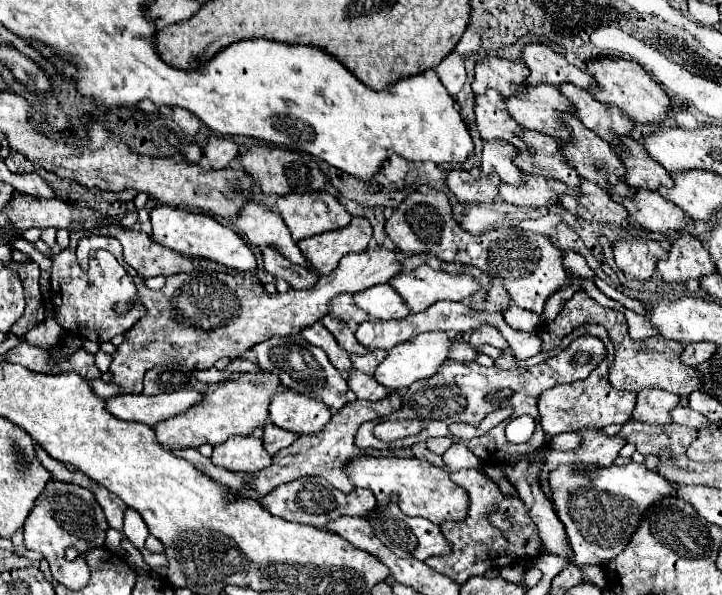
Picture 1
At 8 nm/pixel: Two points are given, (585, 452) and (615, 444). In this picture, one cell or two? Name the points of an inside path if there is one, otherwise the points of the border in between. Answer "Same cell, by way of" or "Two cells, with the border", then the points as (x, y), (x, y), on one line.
Same cell, by way of (587, 454)

